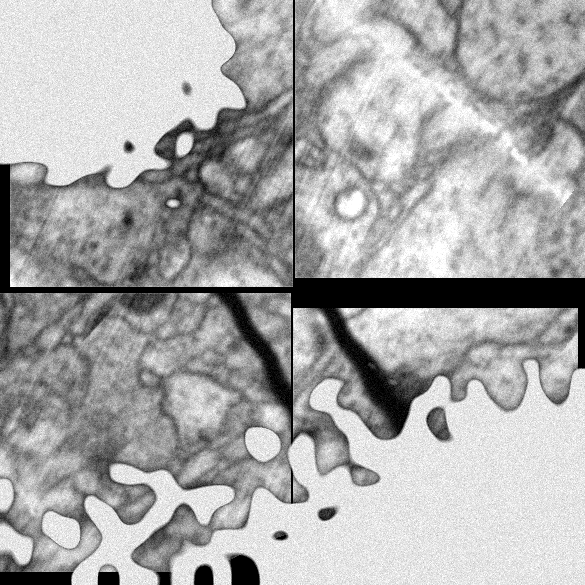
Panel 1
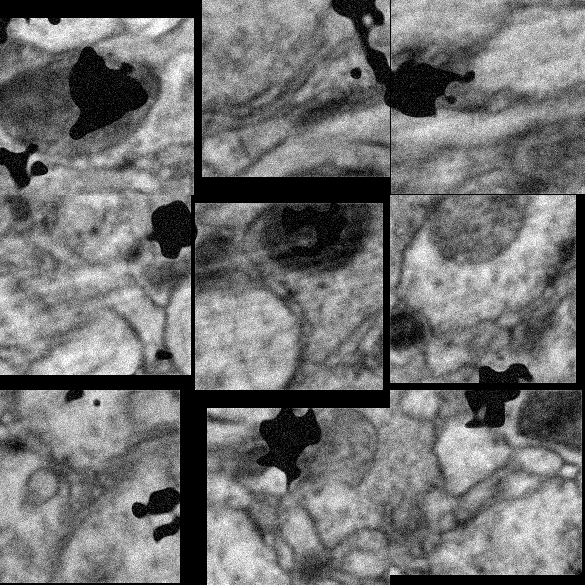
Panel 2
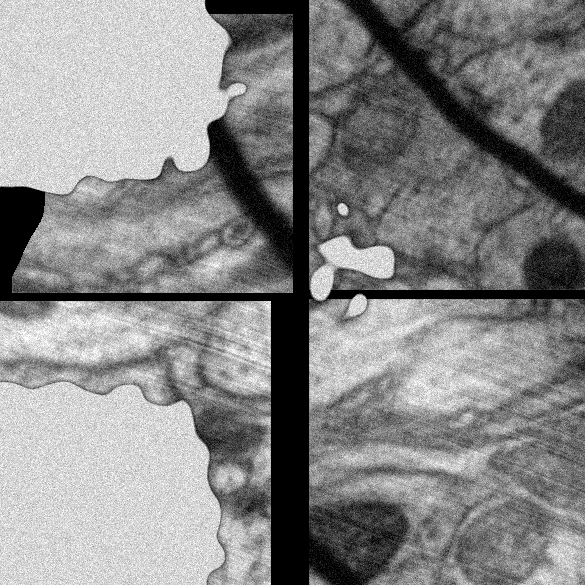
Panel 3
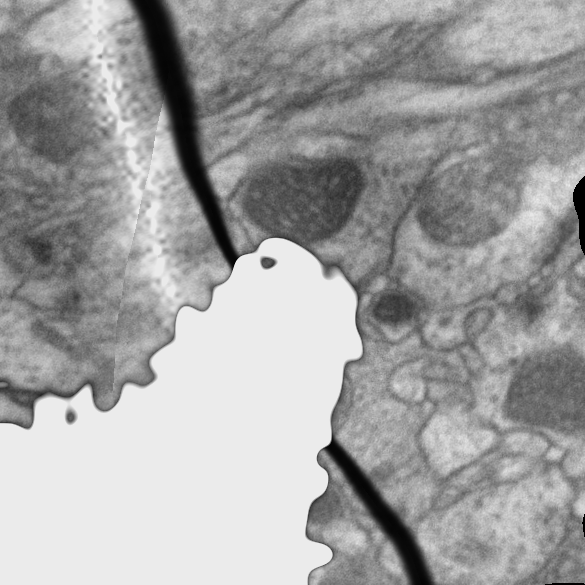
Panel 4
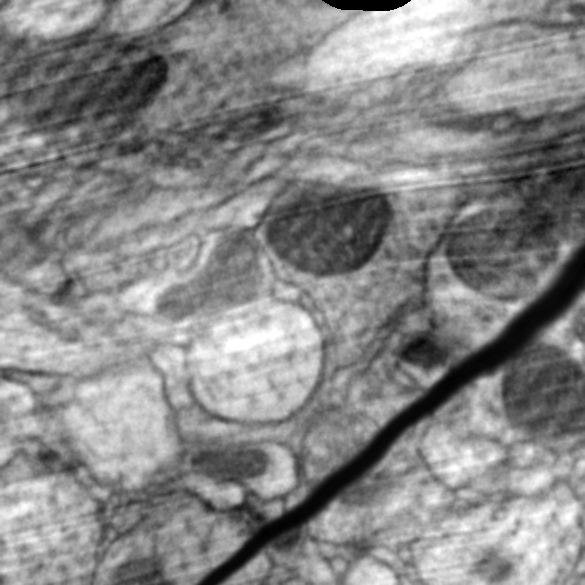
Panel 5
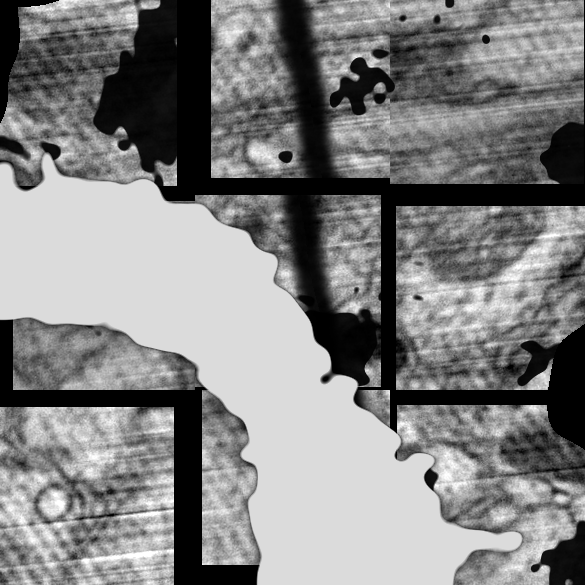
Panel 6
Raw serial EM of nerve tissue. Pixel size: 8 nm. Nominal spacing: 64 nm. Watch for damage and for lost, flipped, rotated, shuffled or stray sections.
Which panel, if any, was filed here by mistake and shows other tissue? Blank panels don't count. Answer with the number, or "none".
none

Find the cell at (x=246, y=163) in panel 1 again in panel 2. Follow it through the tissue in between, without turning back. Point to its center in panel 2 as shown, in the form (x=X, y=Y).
(x=261, y=139)

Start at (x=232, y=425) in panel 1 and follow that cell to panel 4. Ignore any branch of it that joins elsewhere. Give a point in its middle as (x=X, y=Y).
(x=515, y=442)

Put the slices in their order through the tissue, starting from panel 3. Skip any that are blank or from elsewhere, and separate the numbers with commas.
3, 5, 4, 2, 6, 1

